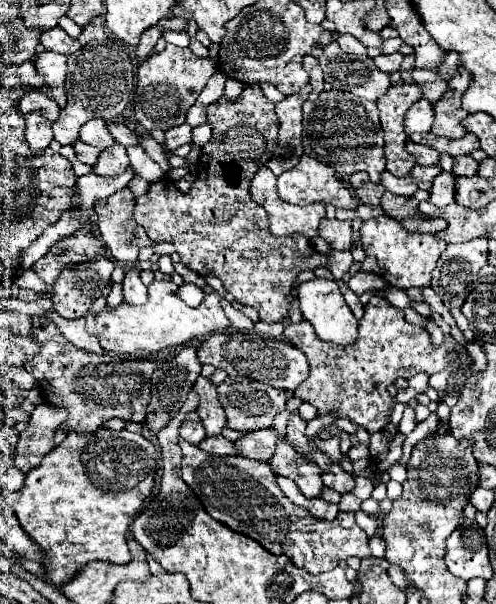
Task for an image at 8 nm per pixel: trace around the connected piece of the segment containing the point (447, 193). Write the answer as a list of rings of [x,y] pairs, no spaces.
[[[441,172],[433,180],[429,202],[435,206],[447,206],[447,204],[455,202],[455,178],[457,176],[453,172]]]

